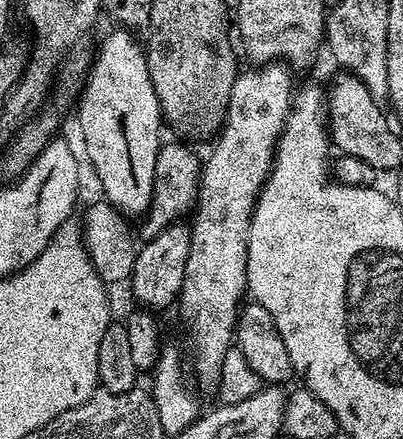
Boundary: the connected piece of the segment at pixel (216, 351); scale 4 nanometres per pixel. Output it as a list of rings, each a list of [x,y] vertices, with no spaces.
[[[273,62],[255,65],[250,69],[252,71],[240,70],[235,76],[223,125],[214,140],[215,148],[212,149],[211,156],[204,158],[201,163],[199,198],[193,211],[195,223],[190,224],[189,261],[185,261],[185,281],[177,296],[177,308],[179,307],[180,313],[183,314],[183,323],[187,326],[188,337],[191,338],[189,359],[193,364],[194,382],[200,388],[203,386],[211,392],[219,386],[221,361],[225,361],[225,353],[232,351],[235,343],[235,324],[239,322],[241,304],[248,294],[247,242],[251,215],[255,212],[255,202],[259,200],[259,190],[271,174],[275,149],[279,146],[279,136],[283,134],[283,127],[287,124],[287,115],[291,112],[293,102],[290,75],[292,72],[286,66]]]

